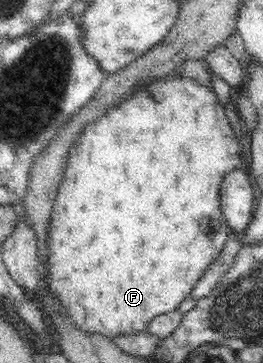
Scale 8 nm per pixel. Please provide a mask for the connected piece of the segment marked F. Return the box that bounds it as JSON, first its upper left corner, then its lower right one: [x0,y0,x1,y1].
[47,71,244,339]

